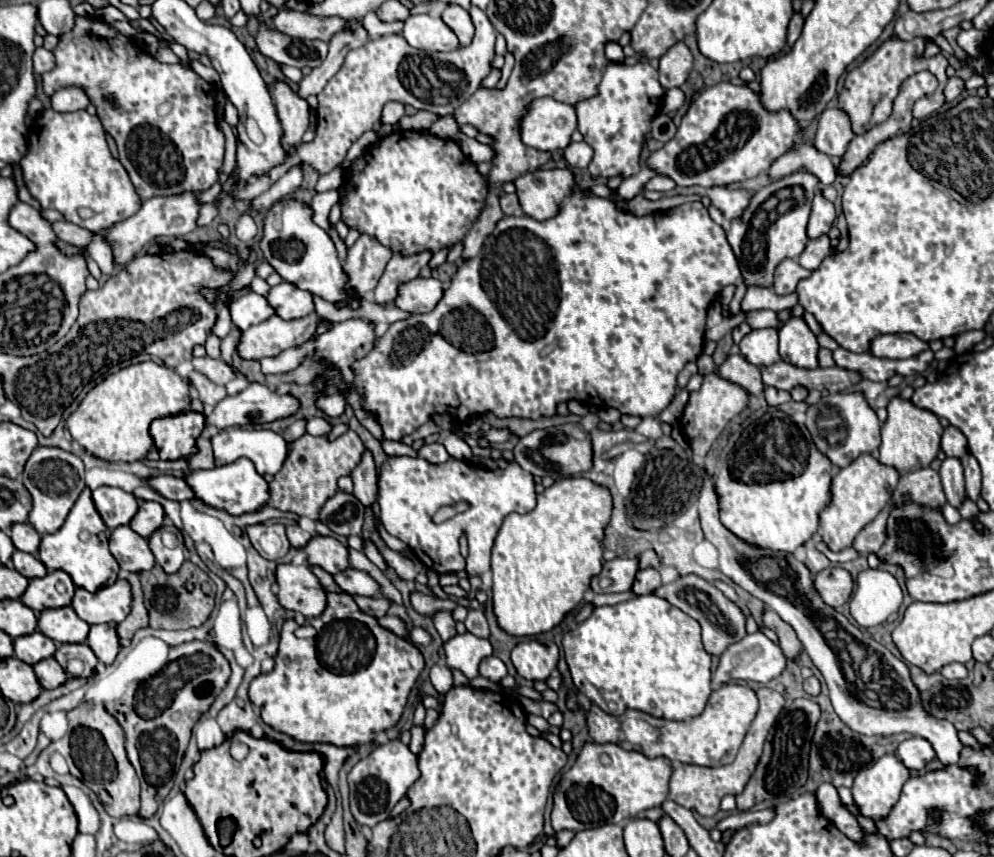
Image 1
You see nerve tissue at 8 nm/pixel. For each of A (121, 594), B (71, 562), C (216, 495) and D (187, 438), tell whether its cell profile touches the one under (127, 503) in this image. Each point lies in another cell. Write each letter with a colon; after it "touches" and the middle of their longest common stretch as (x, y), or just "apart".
A: apart
B: touches (98, 512)
C: apart
D: apart

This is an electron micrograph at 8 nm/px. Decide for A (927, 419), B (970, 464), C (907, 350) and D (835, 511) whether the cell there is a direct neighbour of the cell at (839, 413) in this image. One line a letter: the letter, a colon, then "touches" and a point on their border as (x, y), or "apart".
A: touches (880, 439)
B: apart
C: apart
D: touches (855, 458)

